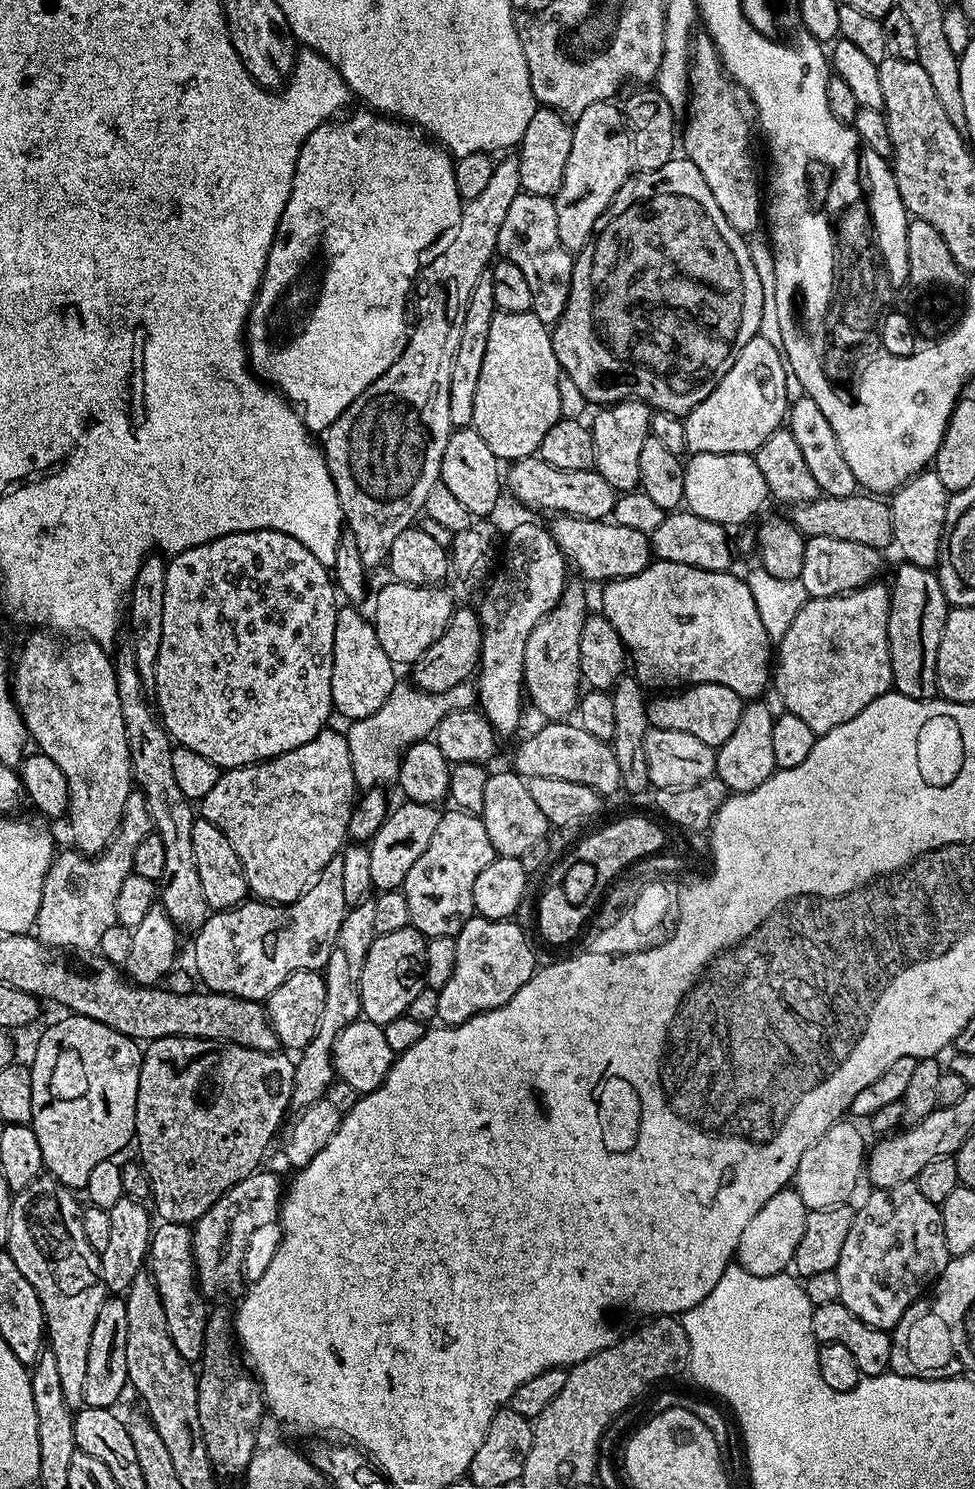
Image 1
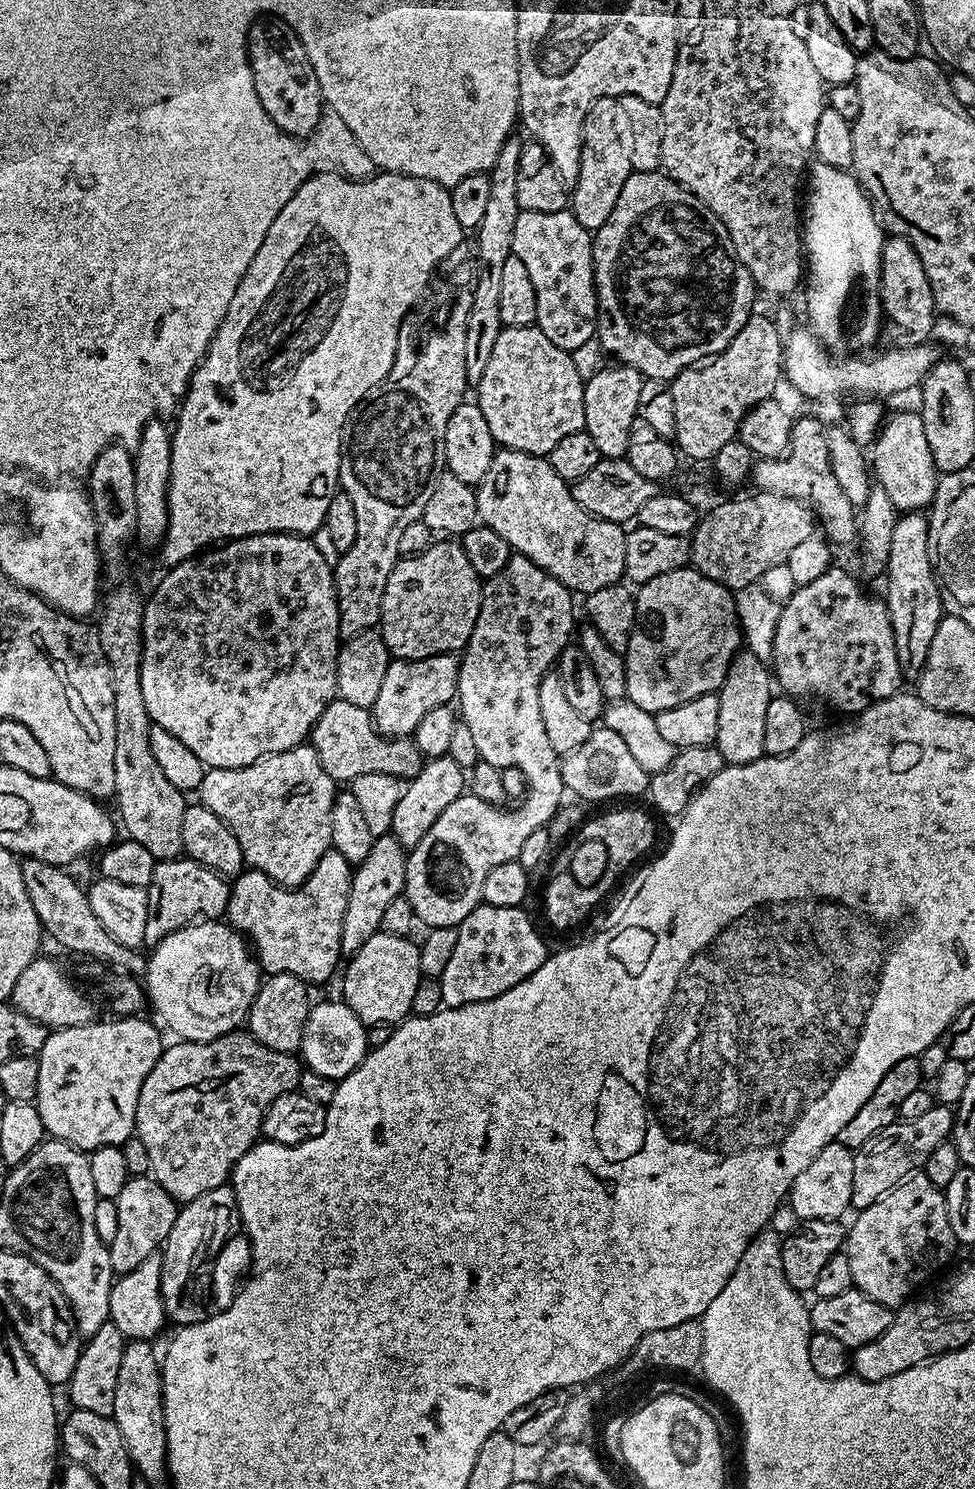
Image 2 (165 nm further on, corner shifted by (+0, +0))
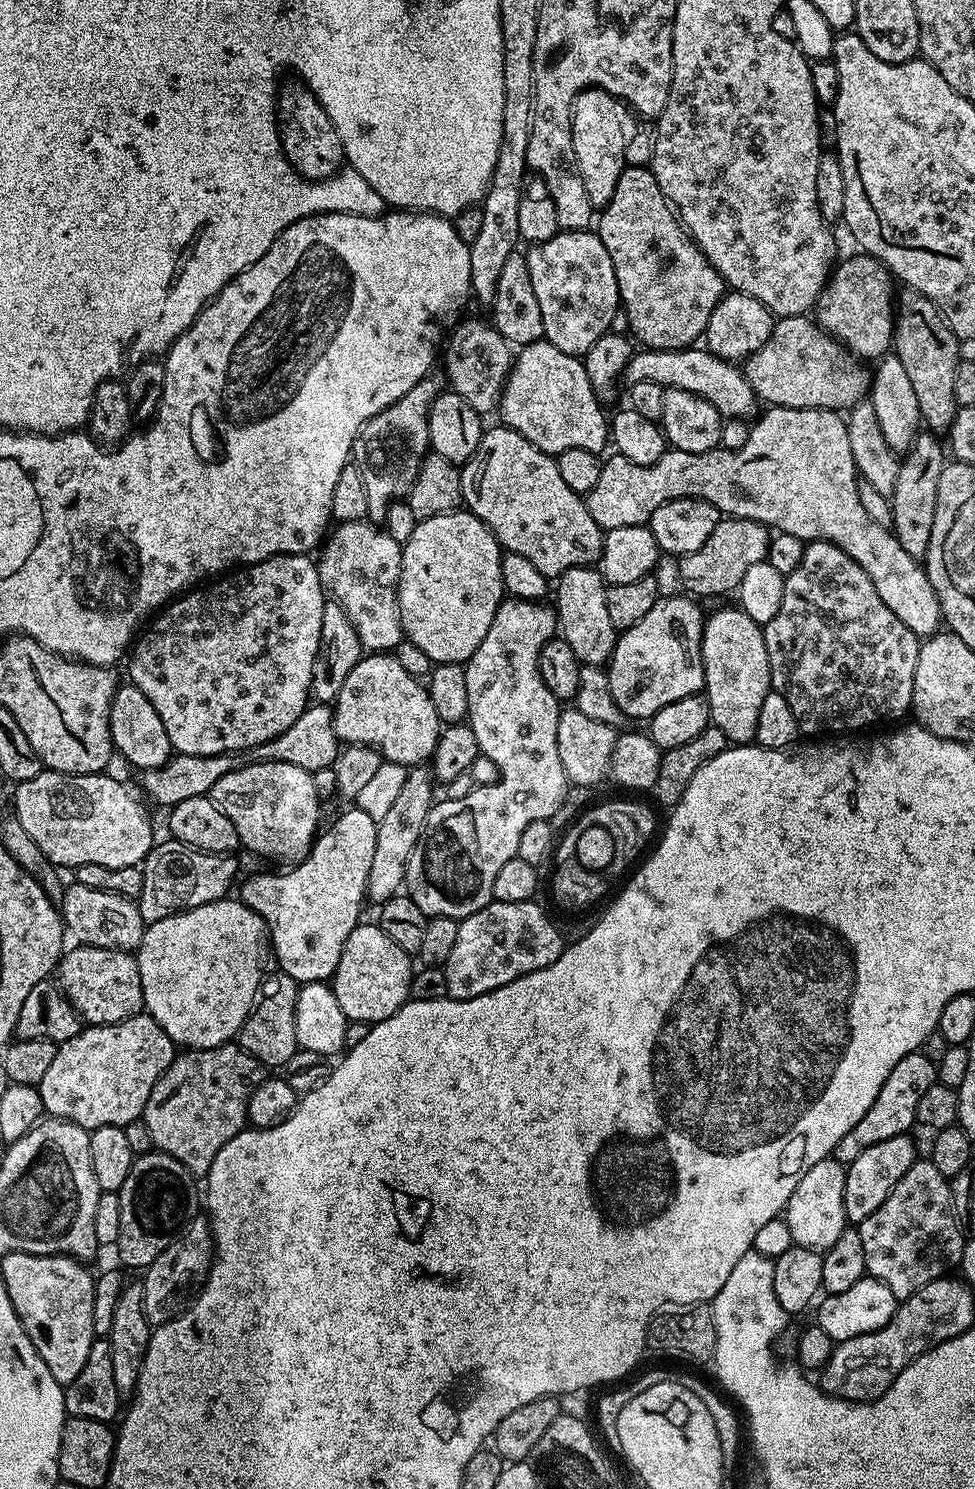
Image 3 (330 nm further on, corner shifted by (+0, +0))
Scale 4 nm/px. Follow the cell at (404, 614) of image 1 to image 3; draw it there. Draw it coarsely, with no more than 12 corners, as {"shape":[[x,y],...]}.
{"shape":[[471,510],[417,520],[402,547],[407,643],[464,664],[506,596]]}

